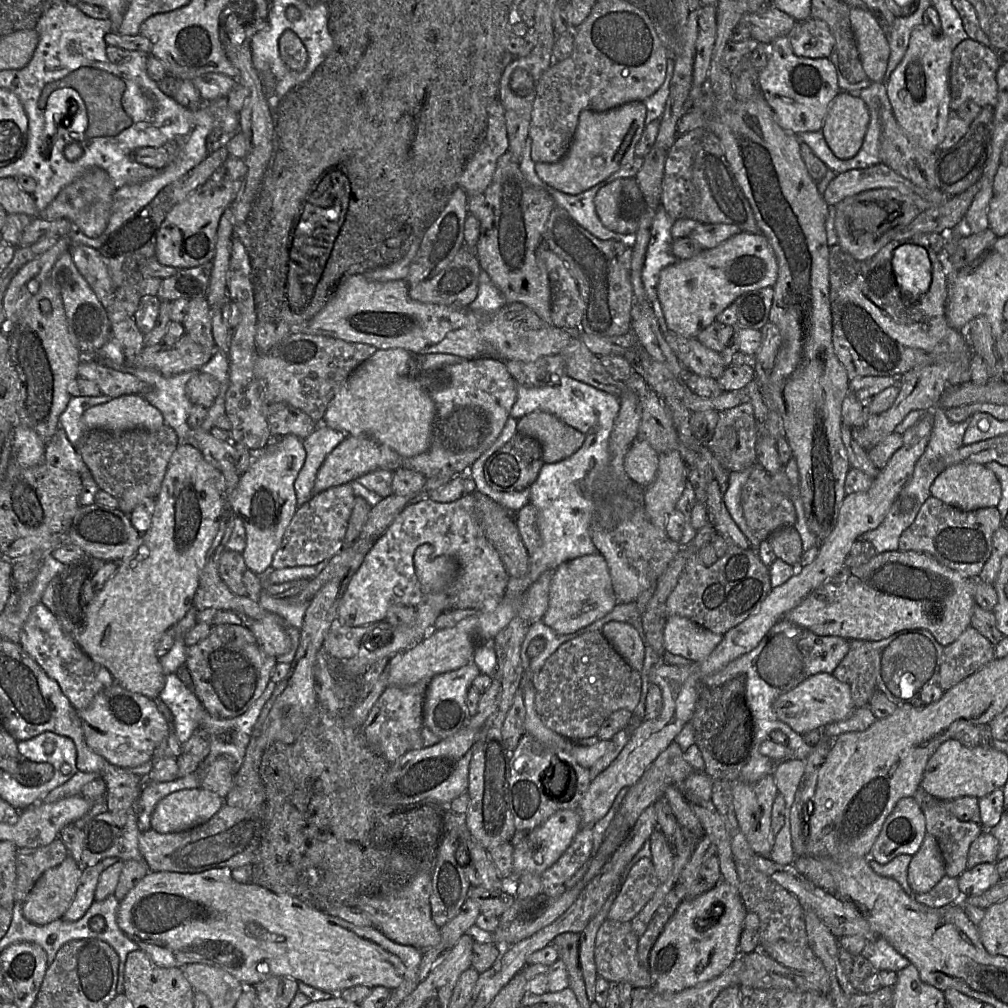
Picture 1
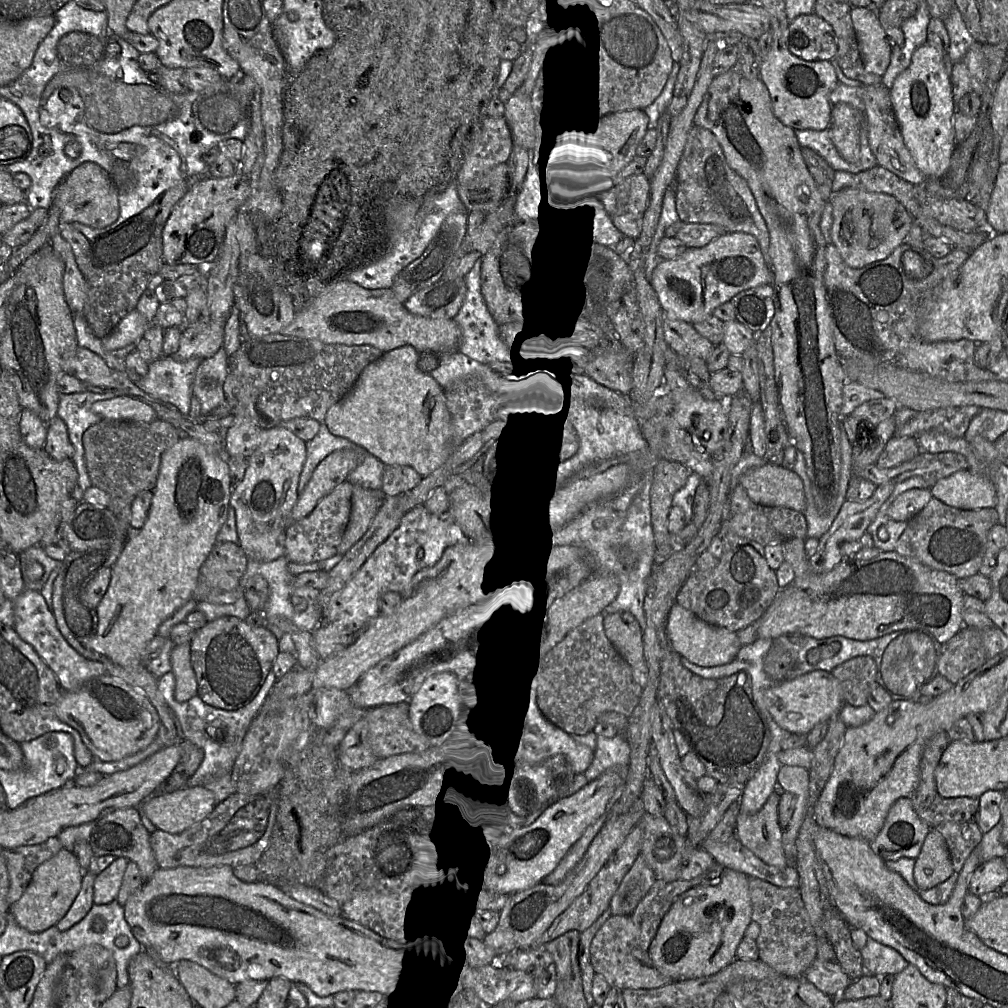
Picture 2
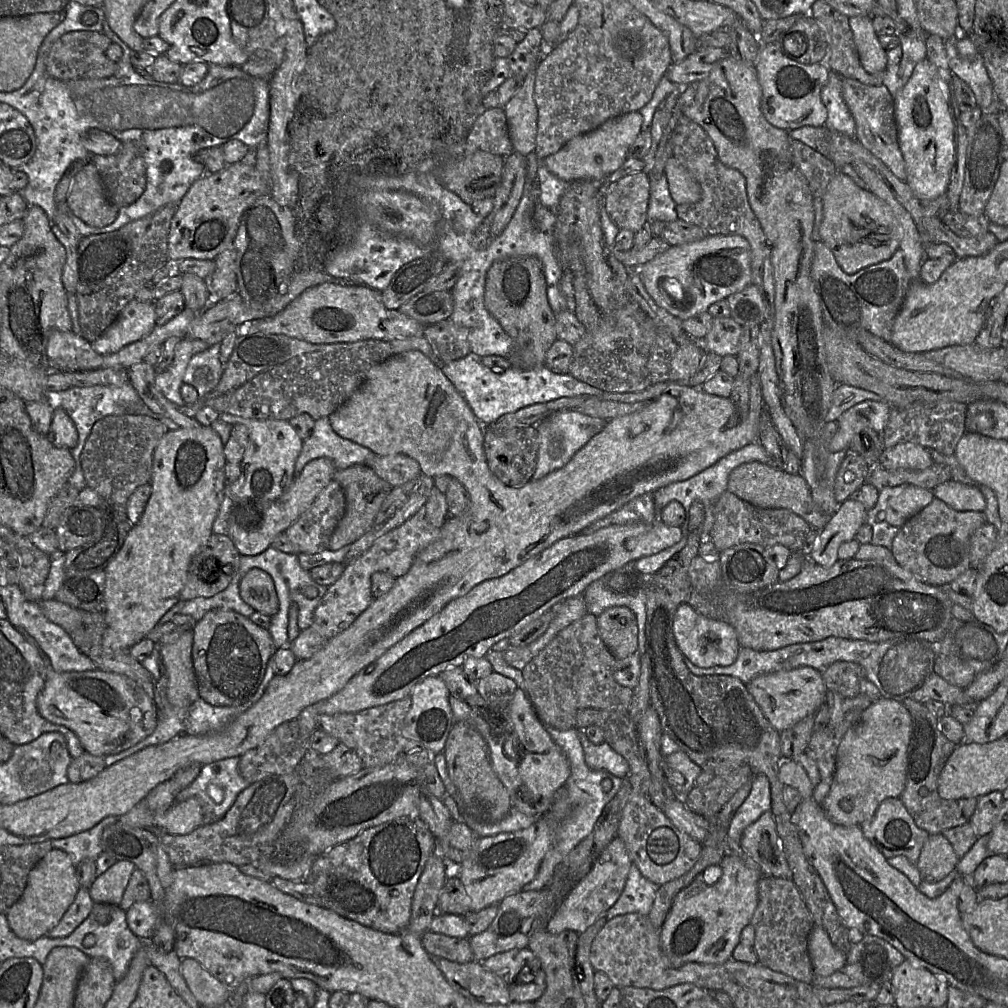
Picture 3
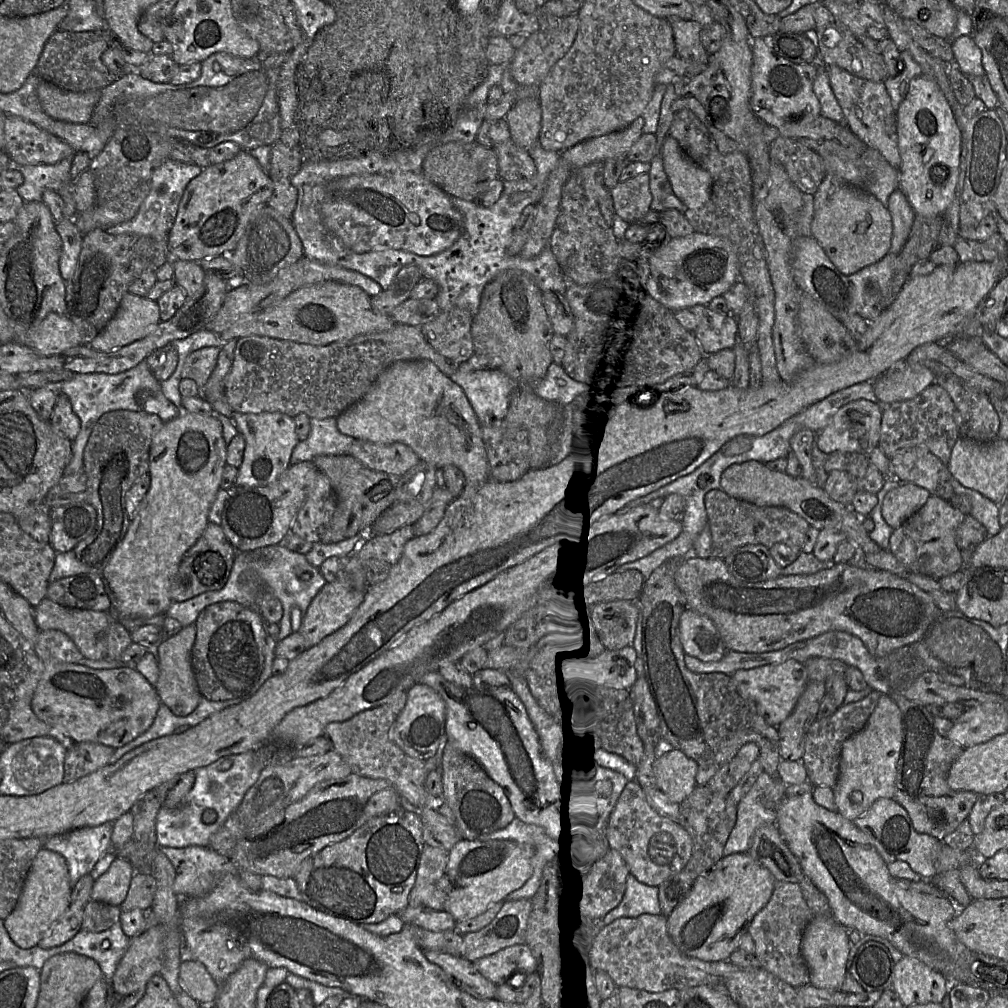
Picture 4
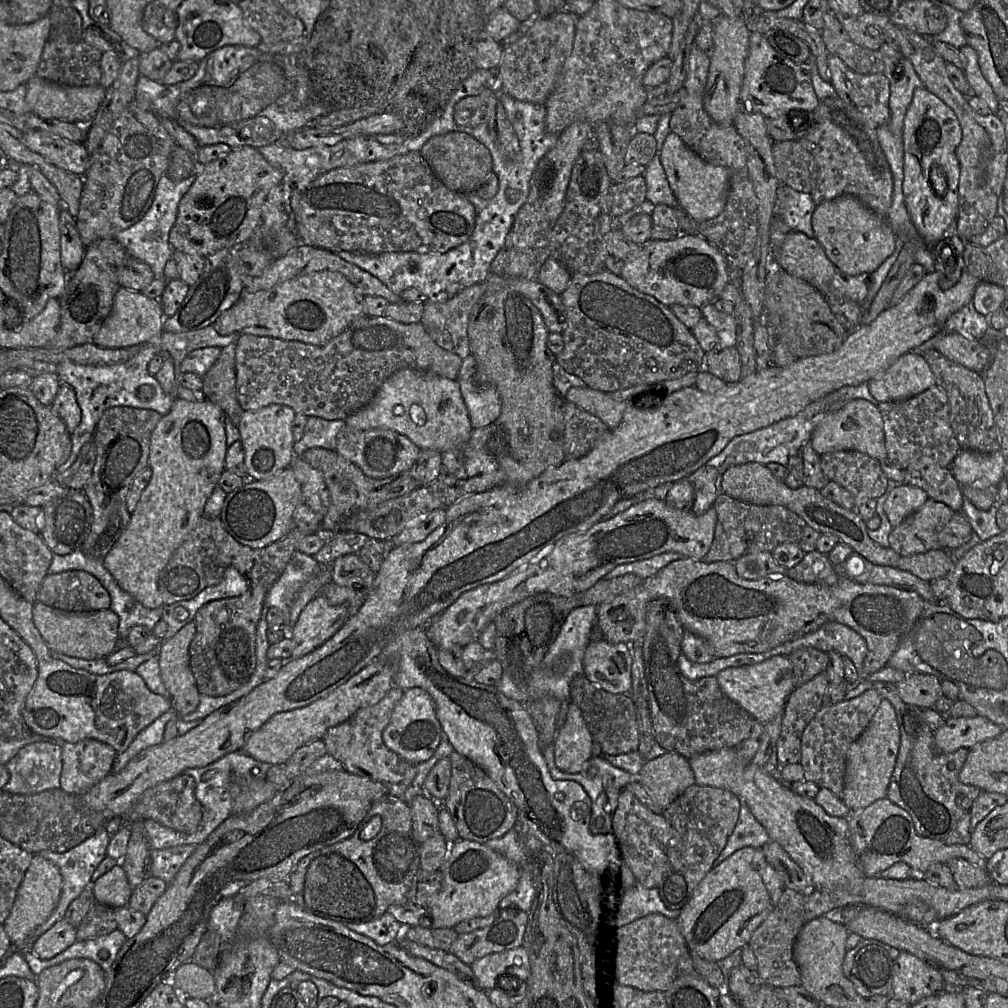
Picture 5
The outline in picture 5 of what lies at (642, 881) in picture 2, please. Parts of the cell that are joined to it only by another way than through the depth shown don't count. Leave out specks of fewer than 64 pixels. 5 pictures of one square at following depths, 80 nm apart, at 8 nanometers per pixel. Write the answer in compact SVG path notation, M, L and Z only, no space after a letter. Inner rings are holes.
M631 878L622 903L605 914L605 926L612 929L653 913L677 919L680 909L671 910L665 906L660 897L659 887L646 888Z

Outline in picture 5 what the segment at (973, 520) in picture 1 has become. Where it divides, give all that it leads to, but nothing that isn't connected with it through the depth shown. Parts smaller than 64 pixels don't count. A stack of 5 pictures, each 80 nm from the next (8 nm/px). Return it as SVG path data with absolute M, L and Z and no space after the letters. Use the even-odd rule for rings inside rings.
M929 498L921 508L893 528L889 535L890 547L900 556L944 549L938 534L954 514L955 511L945 503Z

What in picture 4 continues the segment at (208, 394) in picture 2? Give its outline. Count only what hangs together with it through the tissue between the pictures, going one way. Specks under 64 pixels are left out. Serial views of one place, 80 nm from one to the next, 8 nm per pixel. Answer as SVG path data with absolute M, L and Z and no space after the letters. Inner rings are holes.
M205 347L192 352L186 358L181 377L194 380L199 388L199 395L216 367L220 349L219 347Z

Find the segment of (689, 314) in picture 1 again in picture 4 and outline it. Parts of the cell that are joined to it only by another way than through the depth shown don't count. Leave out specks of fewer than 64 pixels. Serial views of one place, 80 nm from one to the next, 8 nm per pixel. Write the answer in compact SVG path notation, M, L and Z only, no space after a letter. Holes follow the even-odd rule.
M692 233L685 237L670 239L667 240L665 243L661 243L653 247L648 255L641 260L638 264L633 266L634 275L637 281L638 288L645 294L647 294L650 298L652 298L656 303L662 306L664 309L670 312L676 312L681 309L689 308L692 306L700 305L700 306L708 306L709 303L715 299L716 297L723 296L723 294L738 280L740 280L739 276L739 269L738 269L738 262L737 262L737 255L734 248L734 245L730 240L720 236L713 236L713 235L705 235L702 233Z

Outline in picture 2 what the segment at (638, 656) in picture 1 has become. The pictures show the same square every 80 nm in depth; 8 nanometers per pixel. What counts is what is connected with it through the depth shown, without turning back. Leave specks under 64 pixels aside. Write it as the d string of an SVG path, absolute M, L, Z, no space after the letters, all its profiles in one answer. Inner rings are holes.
M629 612L605 615L603 627L607 639L632 667L644 660L644 644L640 626Z

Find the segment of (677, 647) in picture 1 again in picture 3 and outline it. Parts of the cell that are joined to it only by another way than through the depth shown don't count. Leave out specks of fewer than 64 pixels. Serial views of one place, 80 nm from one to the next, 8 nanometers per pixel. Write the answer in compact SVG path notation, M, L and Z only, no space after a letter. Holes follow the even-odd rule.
M688 603L679 605L675 612L673 634L682 654L693 664L702 668L731 665L741 648L736 631L730 624L702 616Z

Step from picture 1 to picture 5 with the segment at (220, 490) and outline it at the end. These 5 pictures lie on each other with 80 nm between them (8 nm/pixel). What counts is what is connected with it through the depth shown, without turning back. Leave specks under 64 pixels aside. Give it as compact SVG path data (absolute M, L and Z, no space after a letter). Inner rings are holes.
M206 398L197 402L175 399L170 412L165 416L161 416L161 419L152 432L148 459L148 467L152 472L151 479L146 488L143 490L135 510L130 514L130 521L126 529L120 535L116 543L103 560L104 567L114 577L120 588L129 593L135 600L137 600L146 608L155 609L163 608L163 606L165 606L158 587L159 576L165 569L174 551L189 537L196 527L199 519L204 516L205 504L211 496L214 488L218 485L219 478L224 471L225 456L228 449L225 435L225 417L226 415L223 410L218 405L212 403Z

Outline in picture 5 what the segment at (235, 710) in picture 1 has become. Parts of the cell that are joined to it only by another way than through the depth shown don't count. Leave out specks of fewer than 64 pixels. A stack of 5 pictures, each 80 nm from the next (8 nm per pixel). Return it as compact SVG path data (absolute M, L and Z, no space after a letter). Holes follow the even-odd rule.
M220 517L209 518L214 542L223 556L227 567L236 568L249 583L248 590L241 596L214 600L203 605L196 613L194 622L196 634L190 644L190 667L198 689L207 696L225 696L243 686L254 672L256 666L256 631L261 617L265 598L271 586L278 580L295 551L300 540L312 533L302 532L295 527L280 540L260 549L251 549L236 541L223 527Z

